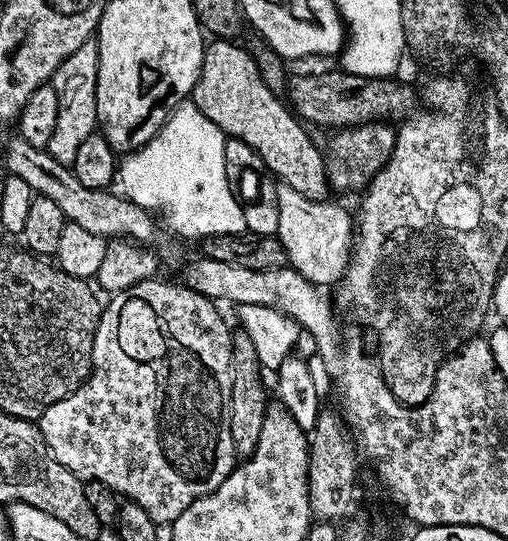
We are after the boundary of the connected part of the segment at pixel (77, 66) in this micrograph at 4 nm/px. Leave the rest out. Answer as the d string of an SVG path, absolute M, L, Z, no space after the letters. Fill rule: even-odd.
M89 40L81 47L77 47L77 51L73 51L73 55L69 55L67 59L59 64L57 71L52 75L49 82L57 91L59 114L57 115L57 131L53 131L53 139L49 139L46 152L51 153L53 159L57 159L57 163L62 165L70 166L73 163L73 159L77 159L77 151L81 148L81 143L85 143L85 139L89 139L89 135L96 132L99 120L97 119L97 95L93 91L97 87L98 66L98 44L94 40Z

